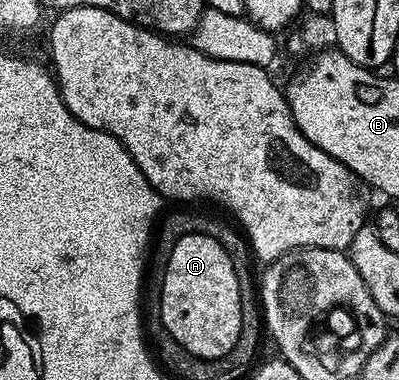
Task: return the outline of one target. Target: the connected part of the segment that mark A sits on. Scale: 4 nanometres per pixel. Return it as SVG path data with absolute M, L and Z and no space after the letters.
M200 231L182 233L174 243L170 256L166 259L166 268L162 271L162 296L158 299L158 311L162 314L165 334L174 338L177 346L188 349L201 359L223 359L238 344L242 328L242 294L232 257L224 245L213 235Z

